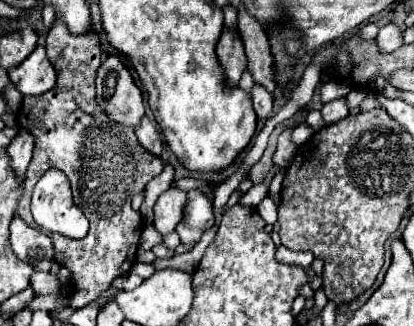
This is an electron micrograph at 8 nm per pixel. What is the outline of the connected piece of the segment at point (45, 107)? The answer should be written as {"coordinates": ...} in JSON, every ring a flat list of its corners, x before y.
{"coordinates":[[56,19,46,37,46,53,58,73,58,81,48,93,24,97,18,113,20,127,34,135,34,157,26,171,24,193,16,213,28,225,36,227,30,213,30,197,36,181,48,169,66,173,72,183,74,201,90,221,90,231,78,241,58,233,50,233,50,239,56,251,56,263,72,273,72,293,68,295,70,307,80,309,102,295,116,277,126,275,134,265,142,233,142,217,130,207,130,199,164,169,164,163,160,157,150,155,140,147,134,131,114,123,98,107,94,99,94,81,102,63,102,49,94,31,86,35,70,35,62,19]]}

